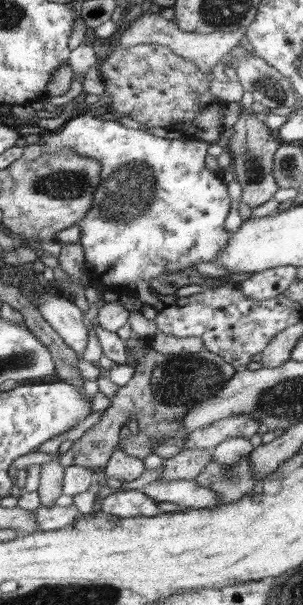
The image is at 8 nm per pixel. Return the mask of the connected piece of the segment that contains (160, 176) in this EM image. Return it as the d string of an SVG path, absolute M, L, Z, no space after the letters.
M81 112L79 115L75 115L71 119L65 122L65 127L61 132L50 131L44 132L41 135L43 140L43 150L45 152L57 152L57 150L75 150L79 156L87 156L87 158L93 158L97 162L101 162L101 179L97 191L93 193L93 206L89 209L89 212L83 221L79 222L78 225L81 227L81 238L79 240L80 245L85 249L84 260L87 260L90 266L89 278L90 281L94 280L98 288L103 293L106 291L114 291L120 295L127 293L128 291L136 292L137 282L143 280L147 282L151 291L155 290L151 287L153 280L159 275L165 273L178 273L187 267L193 269L193 264L201 263L212 263L212 260L216 257L216 254L223 248L229 241L229 234L225 231L225 219L231 211L231 197L229 197L228 184L223 183L215 173L211 173L207 167L205 167L205 155L207 155L207 147L209 142L203 140L186 140L181 139L168 139L164 137L157 137L144 130L127 128L121 124L118 120L105 120L97 118L97 112Z

